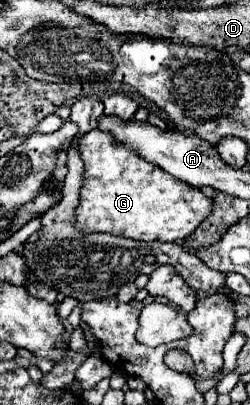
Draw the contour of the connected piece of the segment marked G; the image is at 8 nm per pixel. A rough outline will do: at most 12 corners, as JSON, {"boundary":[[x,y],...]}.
{"boundary":[[100,129],[74,227],[180,241],[212,199]]}

